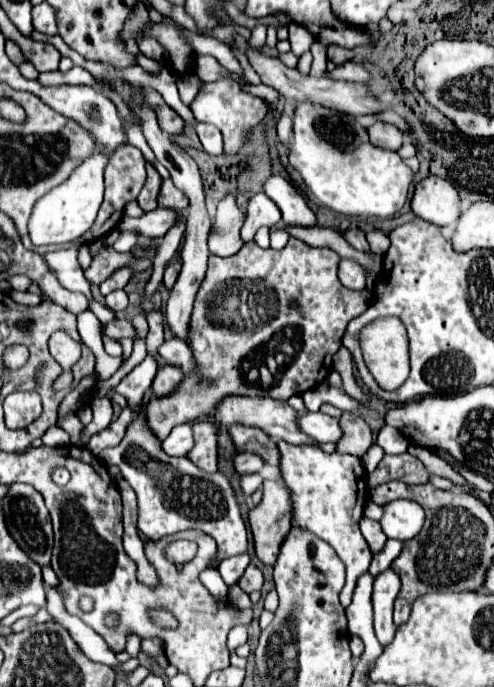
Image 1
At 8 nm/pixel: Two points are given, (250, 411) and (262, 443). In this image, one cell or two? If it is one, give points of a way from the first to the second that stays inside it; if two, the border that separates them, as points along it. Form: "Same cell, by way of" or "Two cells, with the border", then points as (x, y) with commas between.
Two cells, with the border (229, 427), (237, 423), (245, 424), (246, 426), (257, 426), (277, 441)

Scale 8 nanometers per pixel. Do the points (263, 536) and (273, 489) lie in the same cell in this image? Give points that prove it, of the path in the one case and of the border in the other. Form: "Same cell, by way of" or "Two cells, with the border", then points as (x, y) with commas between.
Same cell, by way of (269, 513)

